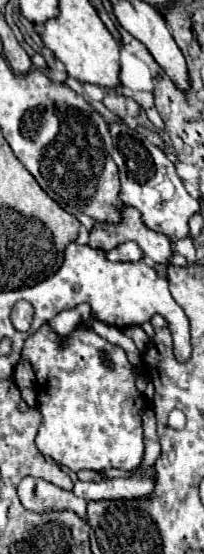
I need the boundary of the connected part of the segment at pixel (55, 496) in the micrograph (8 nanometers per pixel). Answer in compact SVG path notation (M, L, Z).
M26 476L20 484L18 484L18 498L22 502L22 506L30 512L64 512L64 510L72 510L78 516L86 516L86 500L74 496L68 490L60 490L58 486L42 480L42 478L34 478L34 476Z

